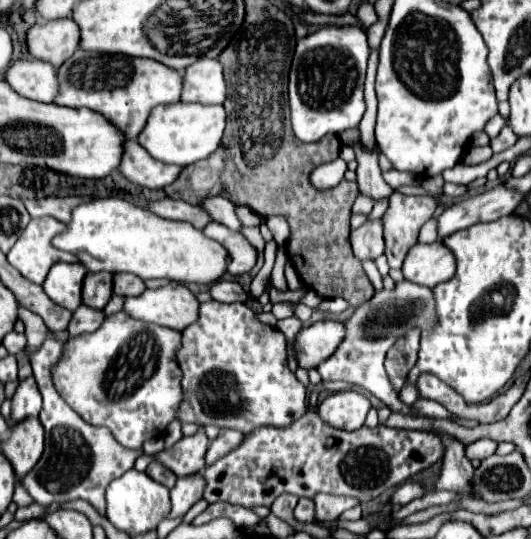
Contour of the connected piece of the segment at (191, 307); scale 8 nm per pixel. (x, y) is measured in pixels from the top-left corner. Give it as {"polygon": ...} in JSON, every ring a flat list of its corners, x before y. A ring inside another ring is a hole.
{"polygon":[[172,281,166,287,146,289,138,297,128,297,124,301,124,311,146,323,184,331,184,327,196,321,198,301,186,285]]}

